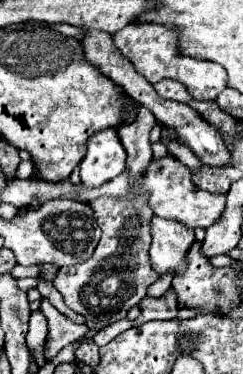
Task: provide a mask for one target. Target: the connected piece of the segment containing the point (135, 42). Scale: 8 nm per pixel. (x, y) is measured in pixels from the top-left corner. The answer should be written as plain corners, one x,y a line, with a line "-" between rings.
131,24
121,28
119,32
113,34
113,44
115,48
135,66
135,70
145,76
147,82
155,84
163,78
173,78
185,84
187,92
195,100
215,100
221,90
225,90
227,82
227,72
223,66
207,62
207,60
195,60
187,56
177,54
177,38
175,30
163,28
159,24

